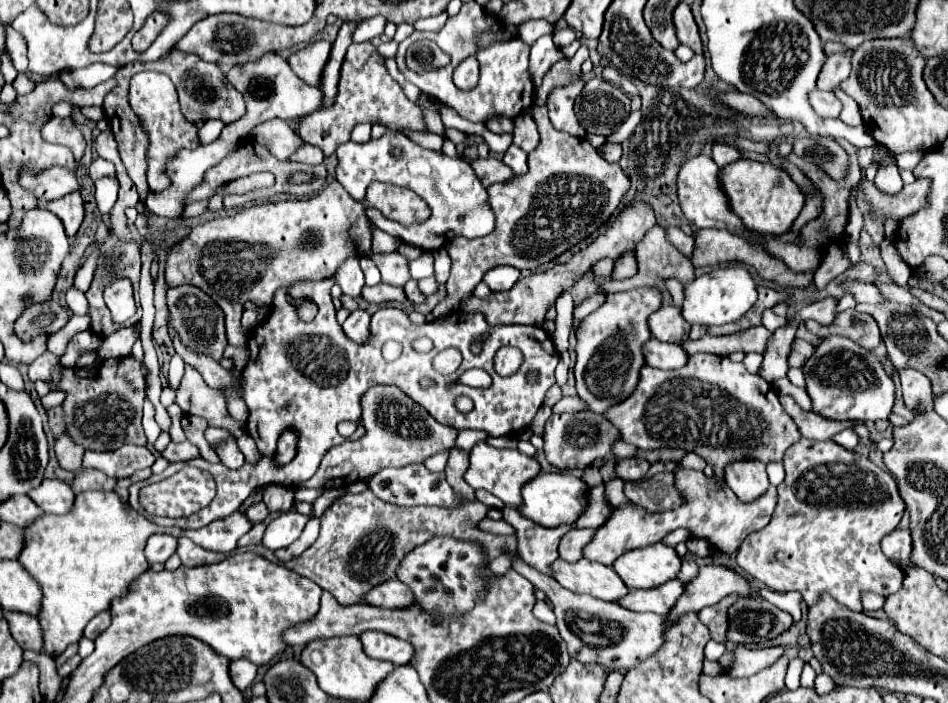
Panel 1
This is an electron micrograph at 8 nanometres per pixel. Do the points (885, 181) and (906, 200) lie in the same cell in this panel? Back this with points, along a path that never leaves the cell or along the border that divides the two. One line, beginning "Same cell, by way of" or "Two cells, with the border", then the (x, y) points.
Two cells, with the border (873, 178), (875, 187), (881, 193), (888, 196), (899, 194), (905, 185)

